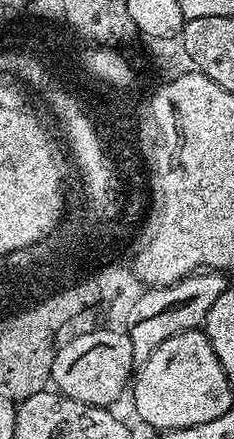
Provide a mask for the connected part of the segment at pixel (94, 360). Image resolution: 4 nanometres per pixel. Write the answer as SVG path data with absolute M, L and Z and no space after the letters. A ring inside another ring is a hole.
M95 332L90 337L71 342L70 346L58 355L51 379L59 394L66 394L72 400L80 400L84 404L110 408L125 390L127 393L135 370L129 334L119 336L109 332Z

